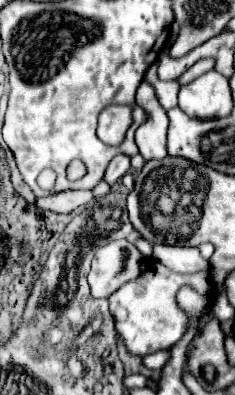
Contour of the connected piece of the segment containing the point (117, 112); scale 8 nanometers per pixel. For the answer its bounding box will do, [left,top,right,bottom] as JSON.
[98,106,132,146]

